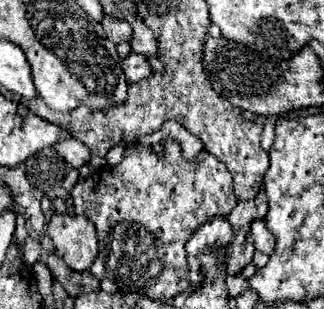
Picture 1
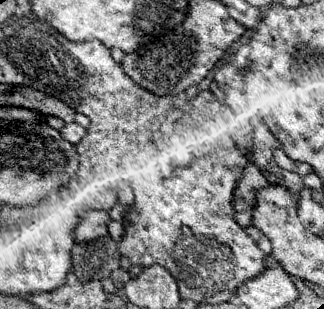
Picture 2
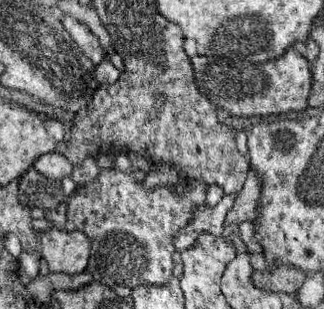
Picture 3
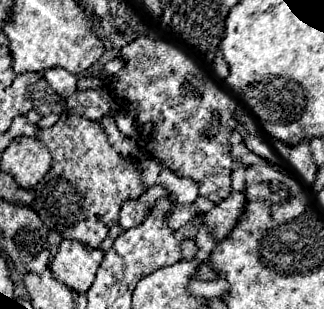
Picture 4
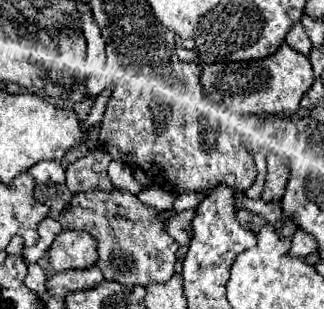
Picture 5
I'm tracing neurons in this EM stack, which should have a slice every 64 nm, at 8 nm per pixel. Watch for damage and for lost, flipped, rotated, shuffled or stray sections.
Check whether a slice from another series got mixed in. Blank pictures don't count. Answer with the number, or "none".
none

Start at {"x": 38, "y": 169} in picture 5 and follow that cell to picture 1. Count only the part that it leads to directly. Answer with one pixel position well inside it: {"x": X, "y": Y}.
{"x": 74, "y": 152}

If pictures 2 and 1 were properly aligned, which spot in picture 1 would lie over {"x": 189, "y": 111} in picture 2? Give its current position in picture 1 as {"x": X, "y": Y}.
{"x": 229, "y": 124}

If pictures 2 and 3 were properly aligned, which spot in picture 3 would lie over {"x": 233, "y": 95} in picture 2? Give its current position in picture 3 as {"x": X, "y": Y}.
{"x": 255, "y": 152}

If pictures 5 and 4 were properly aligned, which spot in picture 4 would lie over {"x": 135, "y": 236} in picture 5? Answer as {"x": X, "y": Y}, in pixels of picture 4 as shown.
{"x": 86, "y": 188}

